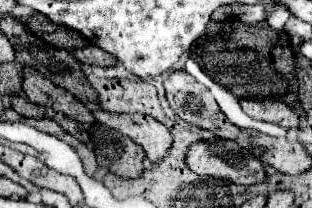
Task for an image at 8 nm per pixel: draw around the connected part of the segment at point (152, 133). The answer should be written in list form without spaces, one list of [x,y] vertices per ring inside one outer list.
[[[95,108],[93,116],[95,116],[97,122],[101,122],[101,124],[129,136],[131,140],[135,140],[145,150],[145,154],[151,162],[161,160],[161,156],[165,156],[165,152],[169,150],[171,134],[153,116],[115,114],[115,112],[107,112],[107,110],[101,110],[101,108]]]

